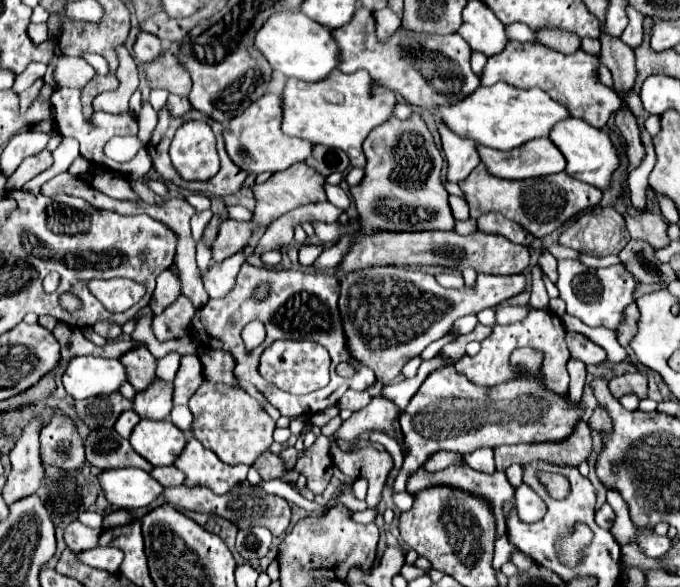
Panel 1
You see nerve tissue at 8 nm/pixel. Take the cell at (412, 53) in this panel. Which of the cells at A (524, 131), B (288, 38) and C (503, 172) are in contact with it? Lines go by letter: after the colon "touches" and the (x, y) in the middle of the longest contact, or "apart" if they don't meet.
A: touches (460, 101)
B: touches (339, 48)
C: apart

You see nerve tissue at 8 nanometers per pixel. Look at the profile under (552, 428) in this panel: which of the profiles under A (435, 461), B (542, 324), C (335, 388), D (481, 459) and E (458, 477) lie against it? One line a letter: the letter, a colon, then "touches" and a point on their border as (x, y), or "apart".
A: touches (439, 450)
B: touches (515, 371)
C: apart
D: touches (479, 448)
E: touches (409, 477)

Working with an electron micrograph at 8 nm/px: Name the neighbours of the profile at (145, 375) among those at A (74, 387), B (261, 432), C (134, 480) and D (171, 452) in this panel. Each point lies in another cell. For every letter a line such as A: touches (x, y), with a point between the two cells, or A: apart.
A: touches (126, 369)
B: apart
C: apart
D: apart

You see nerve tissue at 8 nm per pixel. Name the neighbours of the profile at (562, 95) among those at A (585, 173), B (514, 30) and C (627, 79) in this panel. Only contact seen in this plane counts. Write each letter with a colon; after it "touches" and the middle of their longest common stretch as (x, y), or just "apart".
A: touches (587, 122)
B: touches (523, 41)
C: touches (617, 94)

